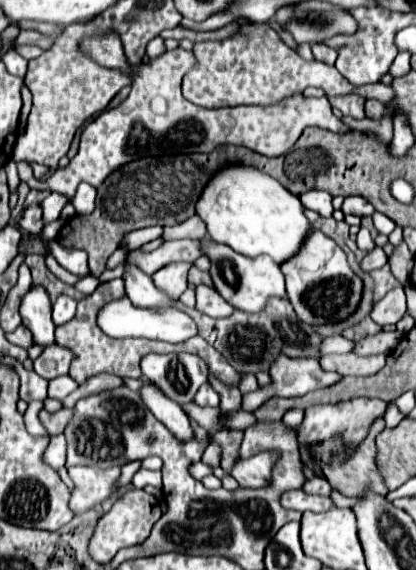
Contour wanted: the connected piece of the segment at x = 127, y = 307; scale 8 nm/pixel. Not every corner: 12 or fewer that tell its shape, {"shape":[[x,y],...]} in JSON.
{"shape":[[116,299],[98,313],[110,337],[184,343],[198,325],[180,309]]}

